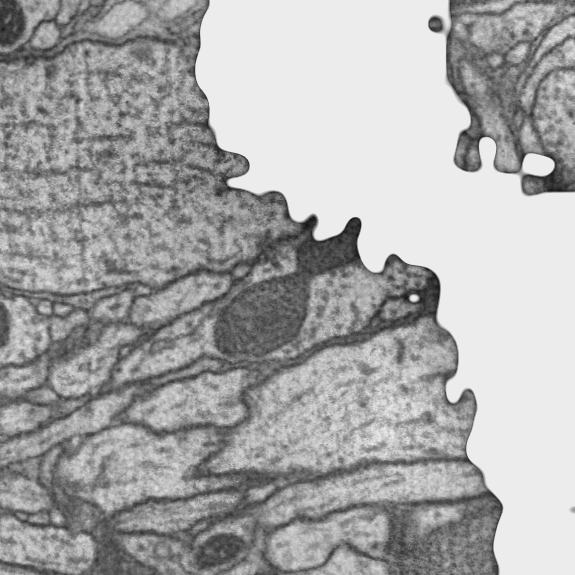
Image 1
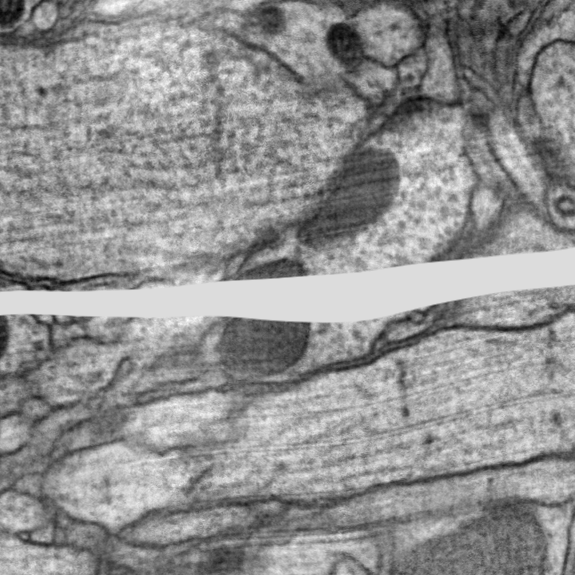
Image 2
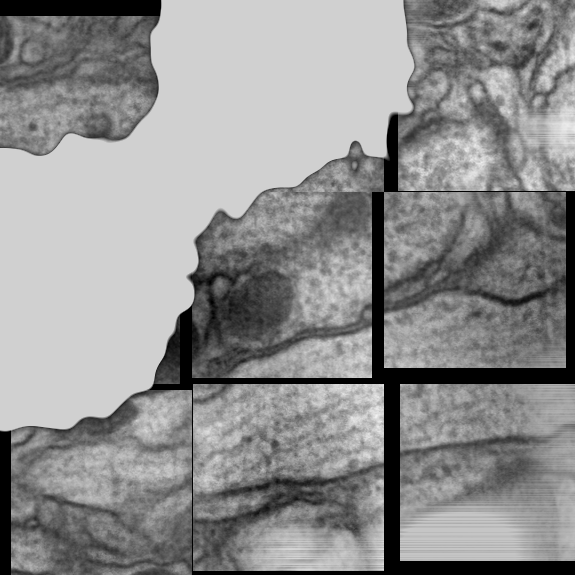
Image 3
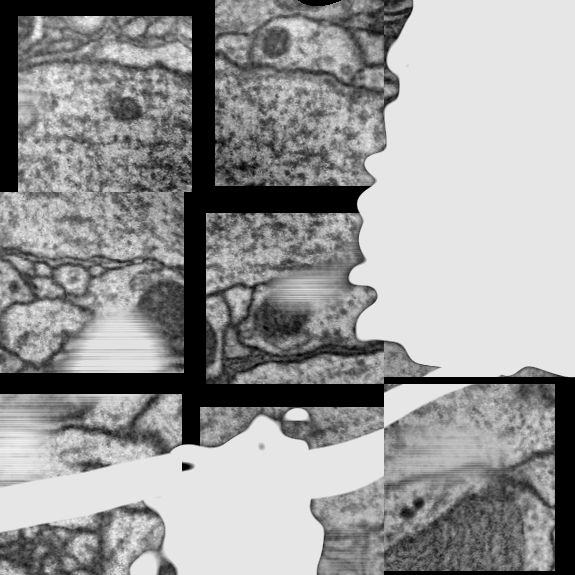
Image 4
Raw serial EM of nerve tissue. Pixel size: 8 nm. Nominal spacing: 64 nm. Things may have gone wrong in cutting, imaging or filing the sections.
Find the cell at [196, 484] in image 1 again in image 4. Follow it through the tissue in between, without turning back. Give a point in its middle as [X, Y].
[53, 459]

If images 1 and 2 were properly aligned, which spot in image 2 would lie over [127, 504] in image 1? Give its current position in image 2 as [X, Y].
[128, 519]

